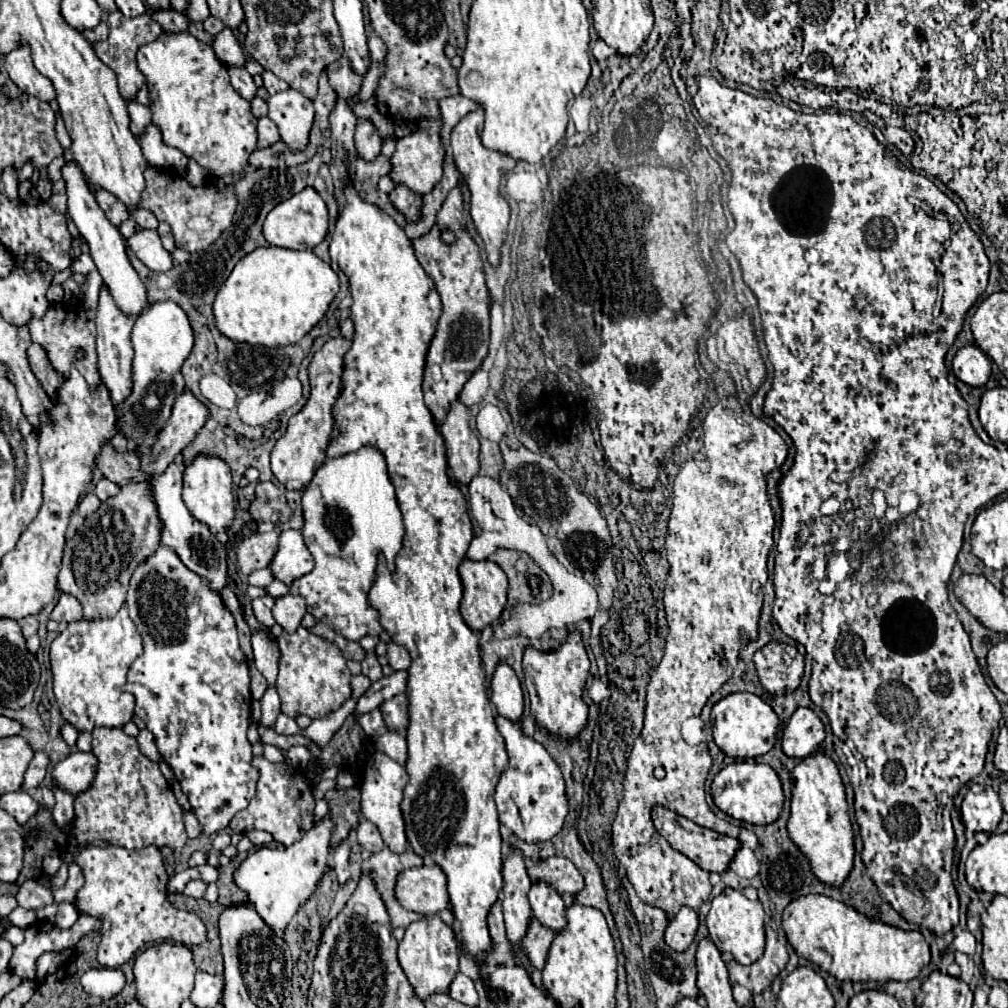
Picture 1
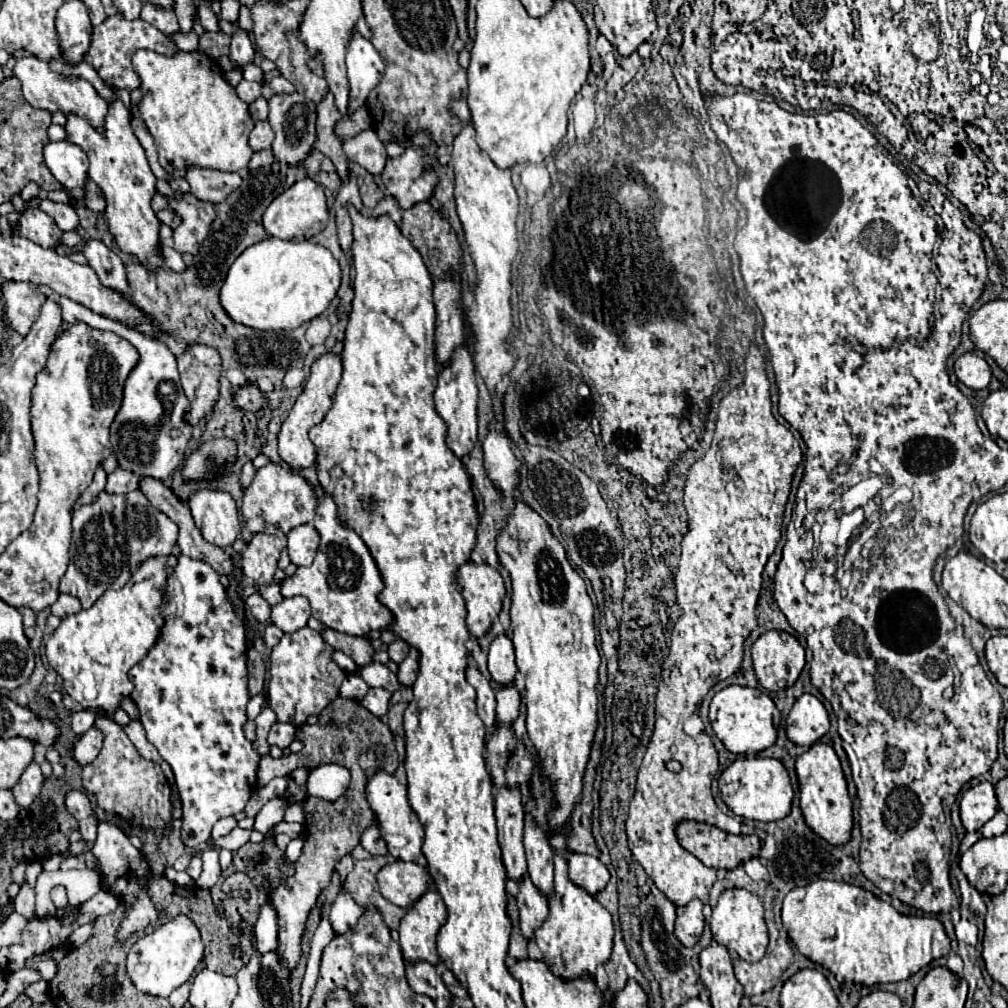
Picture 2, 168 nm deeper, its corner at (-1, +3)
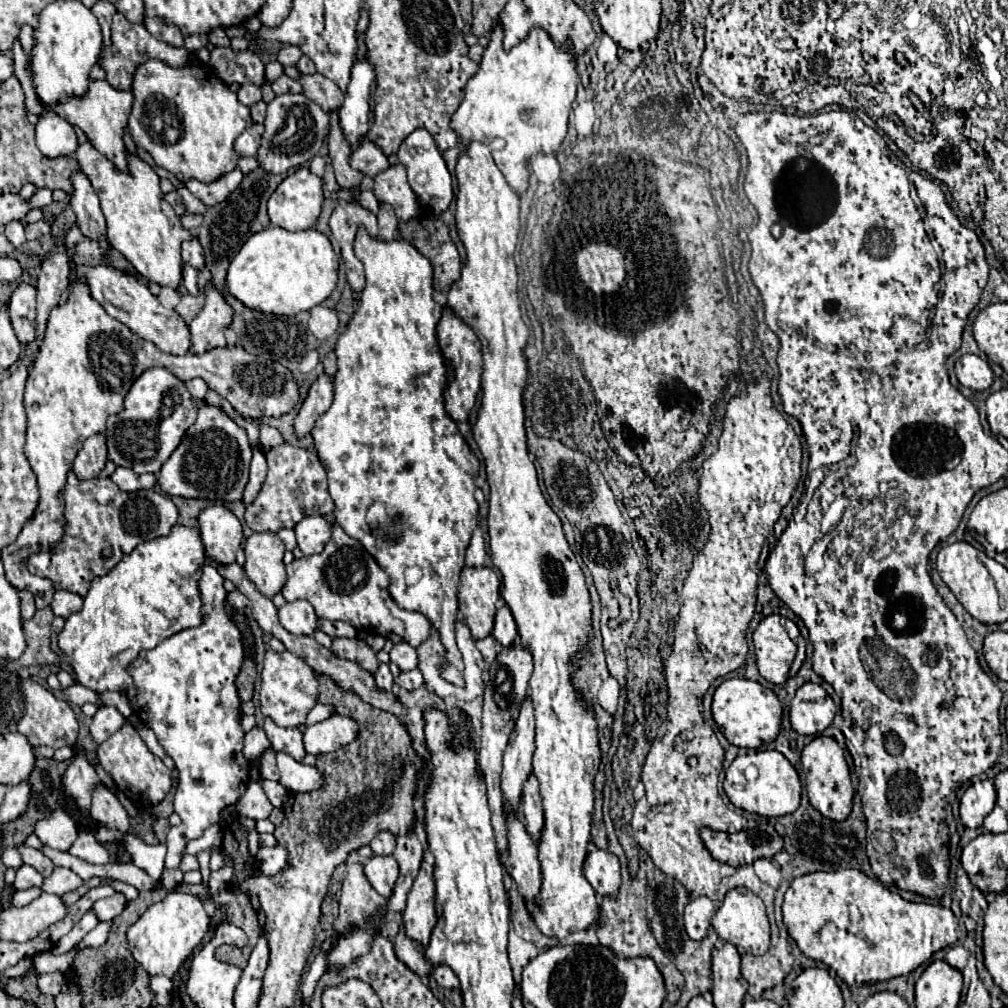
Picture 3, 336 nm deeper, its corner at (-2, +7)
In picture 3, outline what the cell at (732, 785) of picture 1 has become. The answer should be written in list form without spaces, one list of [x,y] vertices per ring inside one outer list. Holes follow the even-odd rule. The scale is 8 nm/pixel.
[[[747,750],[745,754],[739,754],[733,760],[733,764],[727,768],[723,788],[729,800],[737,808],[755,812],[761,816],[791,814],[799,808],[799,800],[801,800],[799,774],[791,766],[791,762],[777,750]]]

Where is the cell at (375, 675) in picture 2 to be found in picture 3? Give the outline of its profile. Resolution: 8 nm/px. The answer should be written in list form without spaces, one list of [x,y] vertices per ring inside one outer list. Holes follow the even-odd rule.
[[[417,668],[415,670],[409,670],[409,672],[401,672],[395,678],[395,684],[399,684],[405,690],[415,690],[415,688],[421,688],[423,686],[423,676],[419,674]]]

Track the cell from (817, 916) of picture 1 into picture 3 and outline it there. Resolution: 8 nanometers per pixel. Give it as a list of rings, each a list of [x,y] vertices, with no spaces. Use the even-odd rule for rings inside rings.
[[[853,868],[811,872],[795,878],[785,892],[783,922],[807,958],[827,964],[841,980],[855,986],[905,976],[941,948],[953,946],[959,938],[959,924],[951,908],[907,902],[881,882]],[[849,904],[859,908],[859,922],[849,920]]]

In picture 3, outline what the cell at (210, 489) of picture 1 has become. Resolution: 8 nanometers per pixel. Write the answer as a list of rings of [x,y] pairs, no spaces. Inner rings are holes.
[[[223,504],[205,508],[197,520],[207,558],[221,566],[233,564],[235,554],[243,542],[241,522]]]

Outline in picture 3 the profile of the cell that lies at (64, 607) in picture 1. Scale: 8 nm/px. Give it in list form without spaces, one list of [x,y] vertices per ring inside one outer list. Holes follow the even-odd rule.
[[[57,590],[53,596],[53,602],[51,602],[51,610],[55,616],[67,618],[67,616],[79,612],[81,604],[83,604],[83,598],[79,594],[73,594],[67,590]]]

